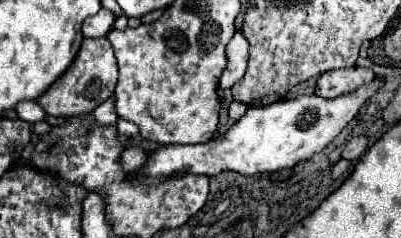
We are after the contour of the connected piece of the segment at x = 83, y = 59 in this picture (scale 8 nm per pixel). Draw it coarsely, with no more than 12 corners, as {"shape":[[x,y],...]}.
{"shape":[[107,37],[83,39],[37,99],[53,117],[91,113],[117,83]]}

